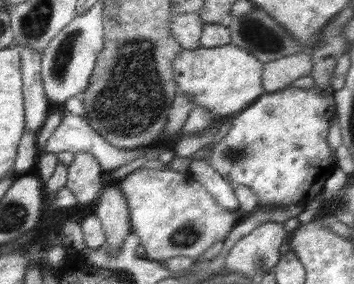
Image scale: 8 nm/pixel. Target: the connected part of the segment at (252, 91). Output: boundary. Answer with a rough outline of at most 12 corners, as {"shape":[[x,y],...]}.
{"shape":[[232,43],[183,49],[178,92],[222,118],[265,93],[264,64]]}

